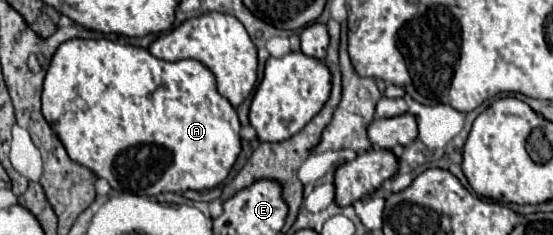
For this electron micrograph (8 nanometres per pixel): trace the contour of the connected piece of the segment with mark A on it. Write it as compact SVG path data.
M69 39L59 45L59 49L55 51L51 65L47 69L45 81L43 81L43 117L47 119L47 123L51 123L53 131L59 135L69 157L75 163L91 169L97 177L107 179L109 185L119 193L151 197L151 195L159 195L165 191L185 193L187 189L195 189L195 191L215 189L217 185L221 185L227 179L237 155L241 153L241 135L239 135L241 123L235 113L235 107L223 95L219 95L217 85L215 85L215 75L207 67L203 67L203 63L199 63L195 59L183 59L183 61L169 63L169 61L153 57L143 47L119 45L109 39L97 39L97 41L95 39Z

